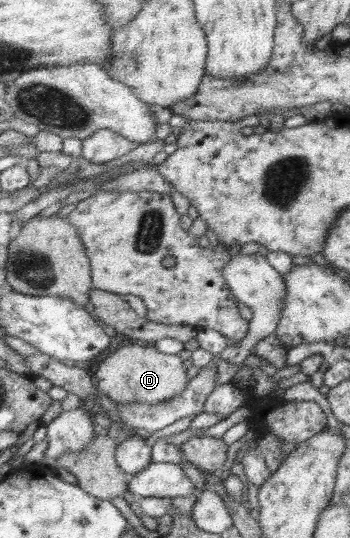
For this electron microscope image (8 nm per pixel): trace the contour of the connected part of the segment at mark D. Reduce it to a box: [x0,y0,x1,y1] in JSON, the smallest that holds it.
[94,343,192,405]

